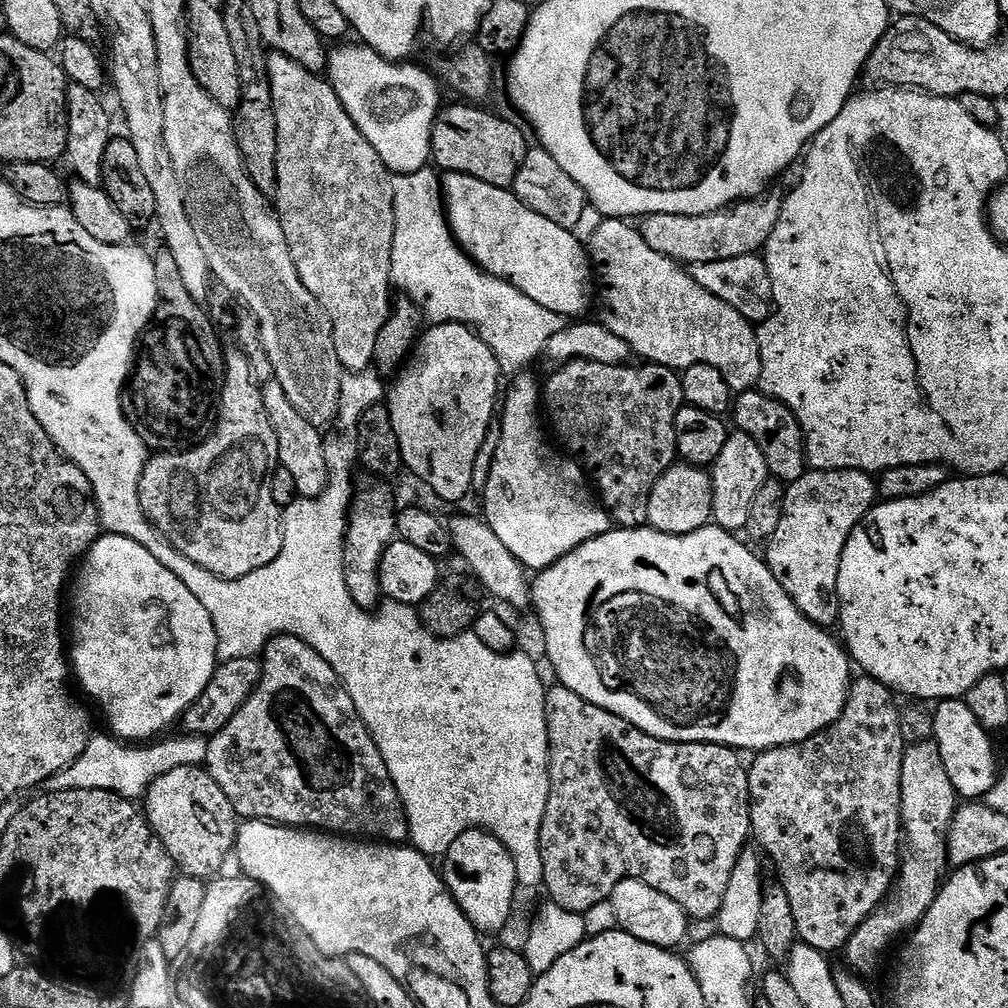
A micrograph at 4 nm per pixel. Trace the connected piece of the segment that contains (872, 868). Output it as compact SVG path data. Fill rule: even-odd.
M861 675L859 678L853 679L852 688L848 692L848 701L842 710L842 714L836 719L835 724L832 724L826 730L822 730L818 734L814 734L809 740L803 740L801 744L787 744L781 748L766 748L759 753L754 768L748 772L748 798L752 805L752 836L755 843L762 849L763 855L776 863L776 872L780 875L778 884L784 888L787 898L790 900L790 907L794 914L794 926L796 927L796 935L799 943L808 944L814 950L825 954L833 954L832 952L839 953L848 945L848 939L854 934L854 930L858 930L858 926L862 926L862 922L867 918L870 913L875 912L885 900L888 899L895 883L902 863L902 841L905 839L904 835L904 815L900 807L902 806L902 758L904 757L905 742L902 738L902 726L900 725L900 708L897 705L892 705L894 693L892 689L887 688L882 682L873 680L871 676Z

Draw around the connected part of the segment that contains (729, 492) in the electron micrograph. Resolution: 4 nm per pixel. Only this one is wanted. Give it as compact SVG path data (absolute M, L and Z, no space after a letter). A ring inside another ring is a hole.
M733 431L726 446L722 446L722 454L718 454L718 458L710 466L710 475L714 490L712 520L715 527L724 528L733 534L743 533L750 522L754 498L770 478L766 457L763 456L762 450L758 450L758 442L754 442L754 438L750 438L745 432Z

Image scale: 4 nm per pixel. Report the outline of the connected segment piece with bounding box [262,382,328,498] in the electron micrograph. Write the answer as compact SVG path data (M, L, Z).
M275 382L265 383L262 388L266 414L274 426L274 434L278 438L278 454L280 455L279 467L290 470L294 478L294 486L298 486L300 496L307 498L322 494L322 490L328 481L326 470L326 454L324 453L325 437L321 429L312 425L298 410L294 408L290 398L286 398L286 390Z

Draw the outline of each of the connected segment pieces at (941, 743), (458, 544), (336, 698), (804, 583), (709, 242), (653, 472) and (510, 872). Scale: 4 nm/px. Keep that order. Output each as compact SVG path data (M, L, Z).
M963 699L939 701L934 708L934 730L935 742L942 750L942 762L946 762L946 774L950 774L950 782L954 782L957 797L968 802L976 802L987 797L998 779L996 752L992 749L993 737L980 725L978 718L970 714L970 706L966 706Z
M456 516L447 521L448 533L452 539L455 555L460 555L468 563L467 571L478 581L481 589L496 600L509 604L512 608L528 608L532 603L532 585L529 573L520 565L518 558L502 546L498 534L490 530L488 521L476 516Z
M273 636L267 644L264 645L262 653L262 675L256 689L250 694L250 698L207 741L208 744L208 764L206 771L212 775L214 782L222 786L222 794L230 798L230 806L236 812L241 821L249 820L267 820L269 824L282 824L290 828L303 828L305 830L319 830L329 834L339 834L345 838L363 838L368 842L383 842L386 844L403 845L409 839L408 819L406 810L402 806L402 798L390 778L390 770L386 770L386 762L382 762L382 754L374 742L368 727L362 722L360 715L356 713L354 698L350 698L348 688L340 679L338 674L318 654L318 650L311 648L306 642L302 642L296 636Z
M853 468L809 470L784 489L782 522L778 522L778 530L774 530L771 540L767 541L766 563L774 578L778 578L782 590L790 594L794 606L798 606L798 610L820 628L832 630L839 625L838 570L842 566L842 550L852 531L864 521L877 500L877 481L869 473Z
M769 190L755 200L741 200L721 212L701 216L650 214L639 221L638 227L642 238L646 238L646 246L658 250L658 254L670 258L675 264L691 266L702 262L726 262L730 258L757 255L770 234L774 234L783 205L781 193Z
M570 360L559 365L556 373L542 384L542 404L547 419L550 424L552 419L557 434L564 439L563 447L582 465L598 493L600 503L621 528L647 525L650 494L658 478L662 478L662 474L666 474L666 470L678 460L674 418L685 405L680 376L673 369L647 362L640 362L637 368L632 367L631 363Z
M471 828L466 834L454 838L450 850L442 857L442 863L444 884L477 933L502 931L512 916L512 903L518 893L516 863L510 850L484 829Z

